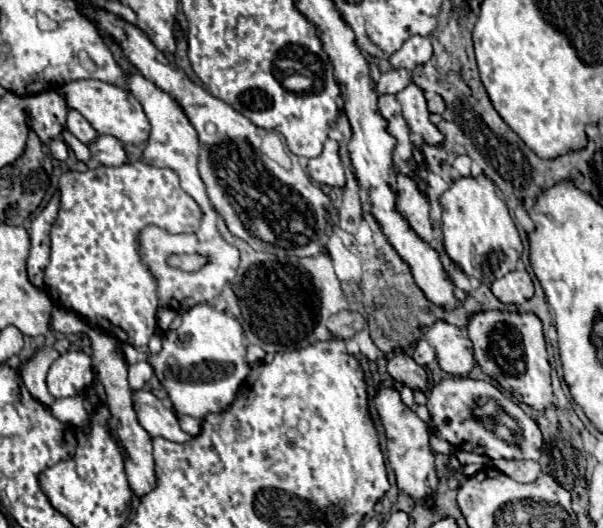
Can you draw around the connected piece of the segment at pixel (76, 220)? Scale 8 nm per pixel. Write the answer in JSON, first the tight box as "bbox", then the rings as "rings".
{"bbox":[43,162,201,348],"rings":[[[129,162],[129,164],[117,166],[117,168],[99,166],[99,168],[87,170],[87,172],[67,170],[67,172],[59,178],[59,216],[57,216],[57,220],[53,222],[51,232],[49,232],[49,236],[51,236],[51,262],[49,262],[49,266],[45,268],[45,278],[43,278],[49,298],[53,300],[53,304],[55,304],[57,308],[75,312],[77,316],[85,318],[89,324],[93,324],[95,328],[103,330],[107,336],[111,336],[111,338],[115,338],[115,340],[119,340],[119,342],[131,344],[131,346],[135,346],[135,348],[147,346],[149,338],[157,332],[155,312],[157,312],[157,306],[159,306],[159,296],[157,296],[157,280],[155,280],[151,268],[143,262],[141,246],[139,246],[139,236],[141,236],[141,232],[143,232],[147,226],[159,226],[159,228],[163,228],[163,230],[169,230],[169,234],[187,234],[187,232],[193,232],[193,226],[197,226],[199,220],[201,220],[201,210],[199,210],[199,206],[197,206],[195,200],[179,186],[179,176],[177,176],[177,172],[171,170],[171,168],[155,168],[155,166],[145,164],[145,162]]]}

